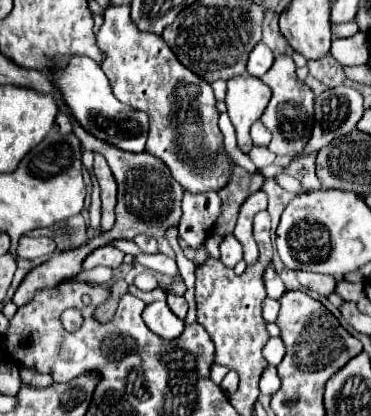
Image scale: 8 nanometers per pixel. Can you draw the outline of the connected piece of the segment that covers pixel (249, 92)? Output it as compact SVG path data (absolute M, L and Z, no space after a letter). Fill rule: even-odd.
M239 75L227 81L227 113L237 131L237 147L247 153L253 147L249 127L263 115L271 89L257 77Z

